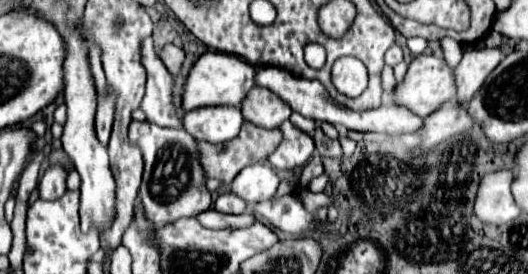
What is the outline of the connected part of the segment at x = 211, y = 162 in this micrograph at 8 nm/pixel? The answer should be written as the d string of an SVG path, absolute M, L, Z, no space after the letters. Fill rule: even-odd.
M244 122L244 124L242 124L242 130L240 130L240 134L238 134L238 138L234 138L234 140L230 140L230 142L224 142L224 144L198 142L198 152L200 152L200 160L202 160L202 164L204 164L206 176L208 176L208 178L218 178L218 180L222 180L224 184L230 184L230 182L234 180L234 176L236 176L244 166L250 166L250 164L256 164L256 162L266 160L268 154L278 146L280 140L282 140L280 128L266 130L266 128L254 126L254 124L250 124L250 122Z

